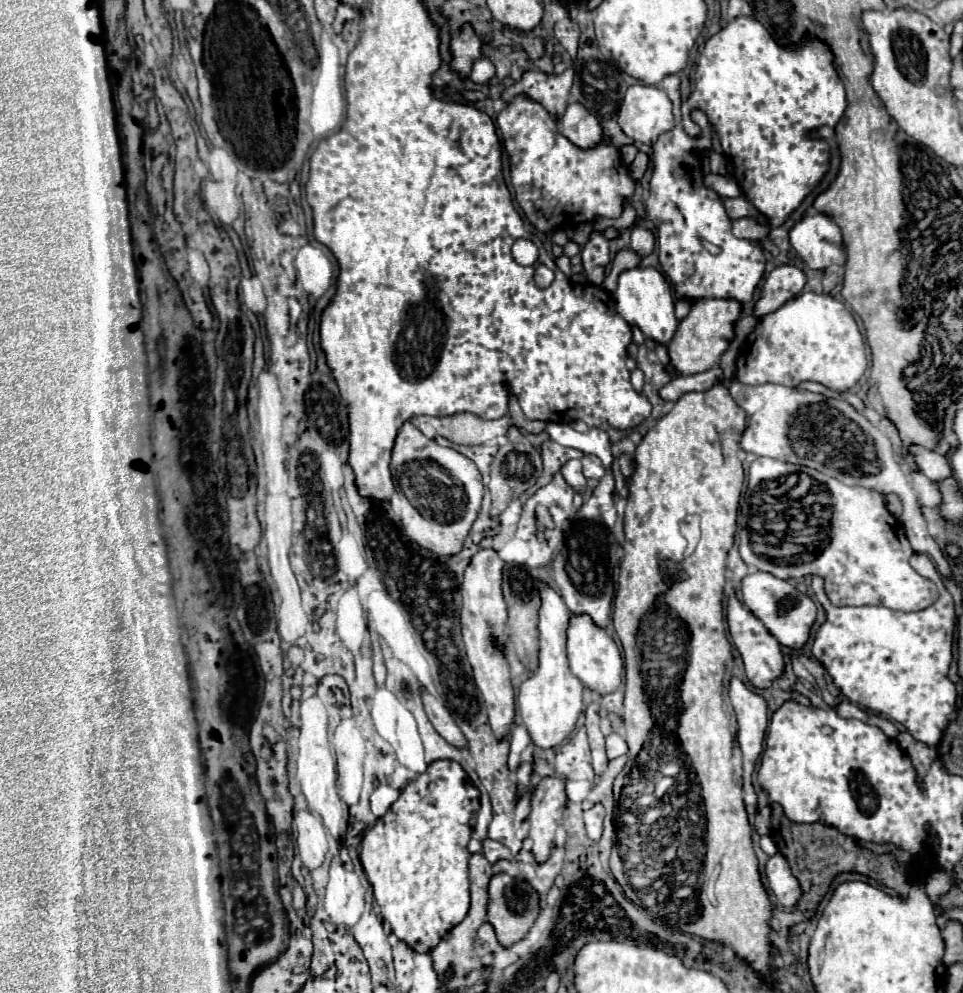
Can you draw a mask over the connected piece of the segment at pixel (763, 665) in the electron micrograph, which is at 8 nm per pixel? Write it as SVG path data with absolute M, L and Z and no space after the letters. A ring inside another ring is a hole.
M730 597L730 601L728 601L726 619L728 619L728 629L730 629L730 635L732 635L732 641L742 655L750 683L756 689L768 689L774 683L776 677L784 675L784 659L782 659L780 643L766 631L766 627L748 609L742 607L742 603L736 597Z

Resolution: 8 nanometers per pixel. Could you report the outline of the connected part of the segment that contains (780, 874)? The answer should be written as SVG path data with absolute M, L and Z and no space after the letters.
M776 853L776 855L770 857L770 861L766 863L766 877L768 877L770 889L774 891L774 895L778 897L778 901L786 909L796 907L796 903L802 897L802 891L800 891L798 879L792 875L792 871L790 871L788 861L784 859L784 855Z

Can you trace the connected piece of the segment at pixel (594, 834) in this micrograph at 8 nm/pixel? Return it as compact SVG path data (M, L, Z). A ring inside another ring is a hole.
M596 803L592 809L584 811L584 821L586 821L586 831L588 837L598 841L602 835L602 821L604 821L604 805Z

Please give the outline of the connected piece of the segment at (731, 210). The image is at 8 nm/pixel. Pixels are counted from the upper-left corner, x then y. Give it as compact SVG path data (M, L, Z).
M736 197L736 199L724 199L724 207L726 207L726 213L730 215L730 219L742 219L742 217L758 217L760 213L756 211L756 207L744 197Z

